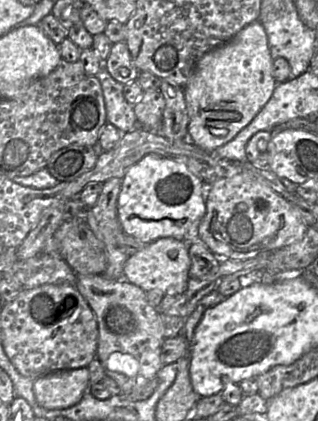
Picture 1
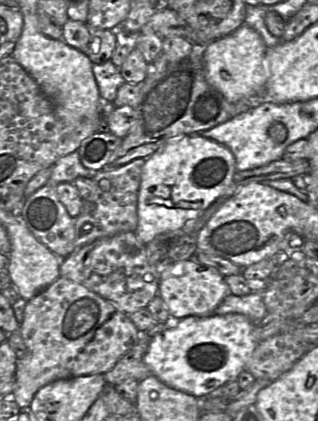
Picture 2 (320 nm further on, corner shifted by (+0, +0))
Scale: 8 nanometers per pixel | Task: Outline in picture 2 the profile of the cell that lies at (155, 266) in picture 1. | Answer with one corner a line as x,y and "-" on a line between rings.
195,259
177,262
162,272
157,294
164,301
168,313
178,320
189,317
214,315
215,309
230,294
228,285
216,269
201,265

